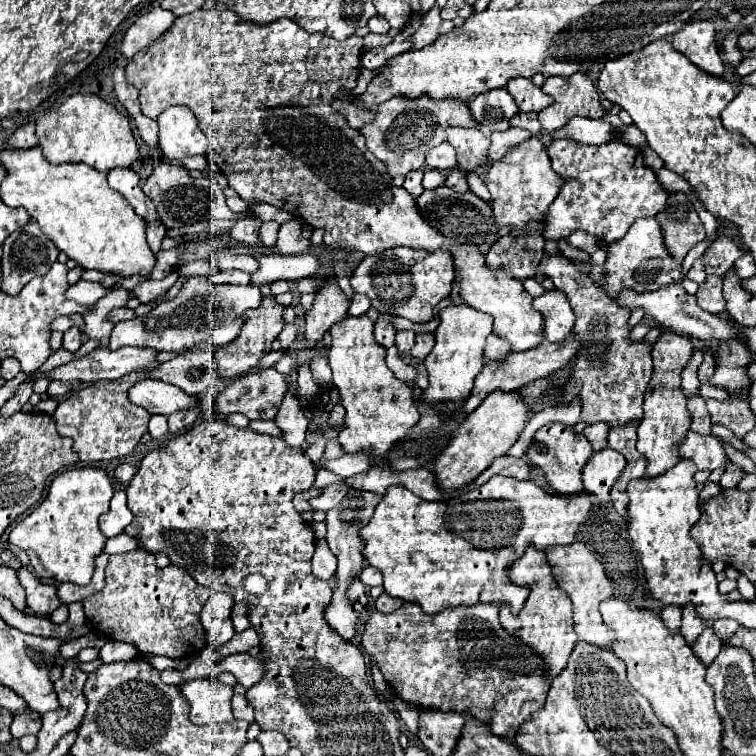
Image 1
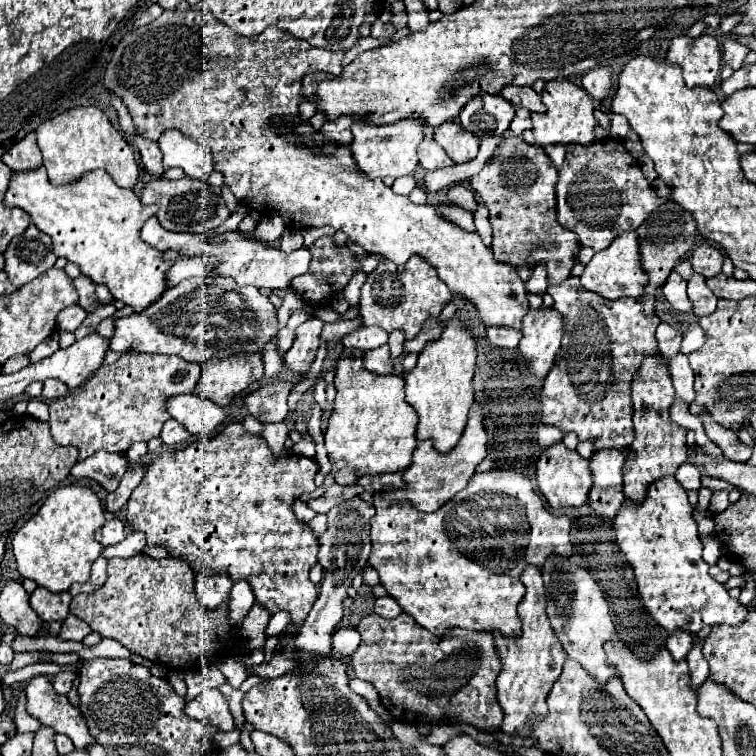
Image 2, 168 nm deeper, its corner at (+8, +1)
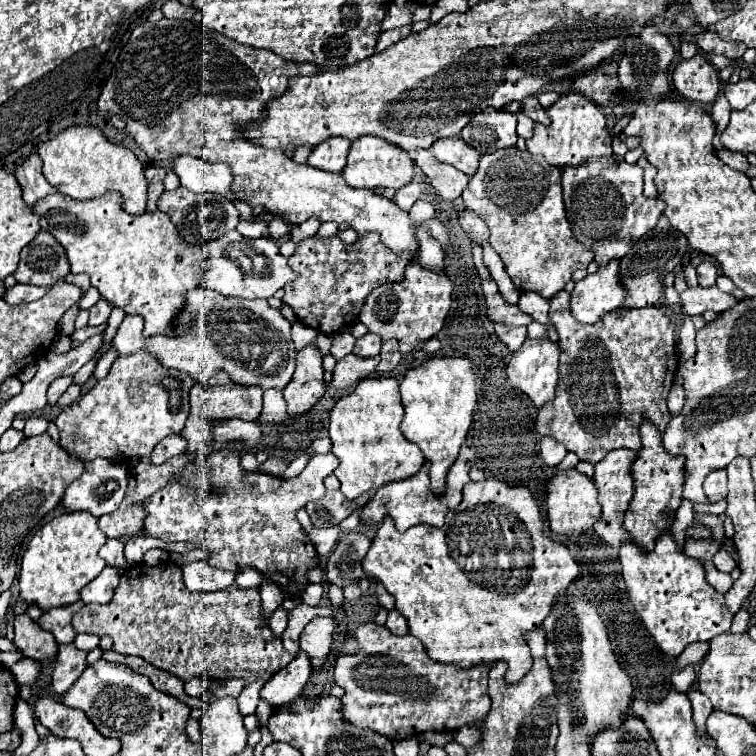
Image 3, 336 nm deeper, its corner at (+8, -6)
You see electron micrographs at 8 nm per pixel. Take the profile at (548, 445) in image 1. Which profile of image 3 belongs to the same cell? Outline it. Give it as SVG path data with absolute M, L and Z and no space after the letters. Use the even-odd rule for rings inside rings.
M576 469L570 471L556 471L552 481L546 489L546 503L548 503L548 519L550 529L558 535L574 535L574 533L588 533L596 521L600 521L602 509L598 505L598 489L592 479L578 473Z

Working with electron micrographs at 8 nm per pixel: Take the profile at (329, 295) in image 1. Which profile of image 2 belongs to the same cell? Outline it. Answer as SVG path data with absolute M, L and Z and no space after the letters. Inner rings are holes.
M312 316L310 320L306 320L304 324L300 324L296 328L296 340L294 340L292 348L284 354L284 360L294 374L304 376L310 370L310 364L314 362L316 350L320 346L322 326L324 326L324 322L316 316Z

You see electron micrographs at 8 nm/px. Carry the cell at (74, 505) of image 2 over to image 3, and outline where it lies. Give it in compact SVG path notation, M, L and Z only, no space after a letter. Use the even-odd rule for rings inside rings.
M88 511L62 513L36 531L32 537L20 567L20 597L26 605L36 605L40 611L64 607L80 601L80 589L100 575L106 567L98 557L100 547L106 543L104 533L98 529L98 519Z

